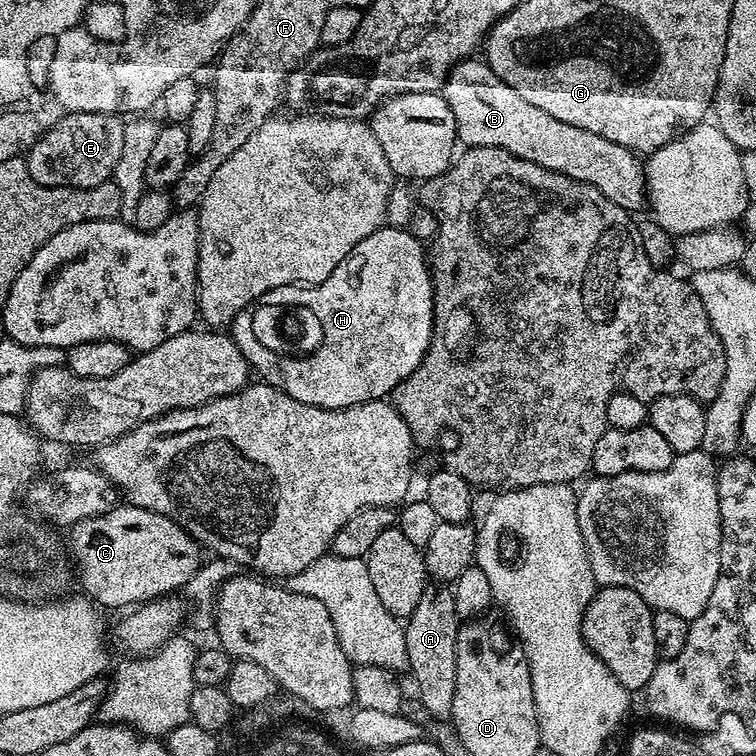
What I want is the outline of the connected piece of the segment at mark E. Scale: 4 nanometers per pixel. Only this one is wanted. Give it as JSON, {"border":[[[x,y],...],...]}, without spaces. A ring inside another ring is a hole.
{"border":[[[70,112],[63,116],[53,128],[44,132],[28,149],[24,161],[30,176],[39,185],[47,188],[89,188],[107,183],[121,158],[125,121],[110,112]]]}

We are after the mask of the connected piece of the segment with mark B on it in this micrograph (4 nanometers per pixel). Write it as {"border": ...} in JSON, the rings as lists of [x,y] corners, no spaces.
{"border":[[[476,59],[460,61],[448,73],[442,89],[443,98],[454,114],[456,135],[461,145],[469,148],[481,148],[481,146],[501,148],[518,158],[526,158],[526,162],[534,162],[538,166],[554,170],[583,184],[594,186],[594,190],[606,194],[606,198],[610,198],[614,206],[622,206],[622,210],[633,214],[640,214],[643,208],[645,211],[648,204],[648,179],[644,177],[646,164],[637,153],[631,152],[626,146],[610,142],[598,134],[590,134],[590,130],[582,130],[578,126],[570,126],[570,122],[558,122],[558,118],[550,118],[546,110],[538,110],[538,106],[526,102],[526,98],[522,98],[518,90],[506,86],[506,82],[499,80],[483,59]]]}

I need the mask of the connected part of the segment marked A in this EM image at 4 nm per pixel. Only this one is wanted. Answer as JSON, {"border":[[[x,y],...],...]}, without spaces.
{"border":[[[448,586],[425,587],[422,598],[418,598],[418,606],[414,606],[414,614],[406,617],[404,624],[408,672],[416,683],[415,695],[429,716],[436,720],[448,720],[452,715],[458,682],[456,639],[460,626],[461,621],[456,615],[456,597]]]}

